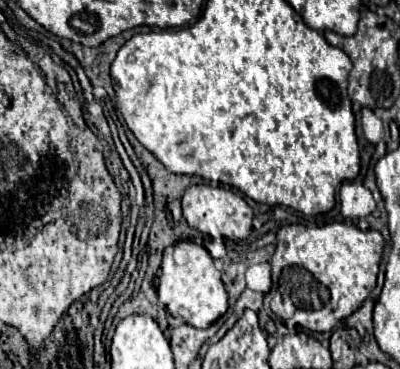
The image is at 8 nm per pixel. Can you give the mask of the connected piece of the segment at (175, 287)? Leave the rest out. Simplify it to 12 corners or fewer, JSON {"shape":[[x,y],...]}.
{"shape":[[203,246],[165,248],[157,294],[173,318],[209,328],[229,308]]}

